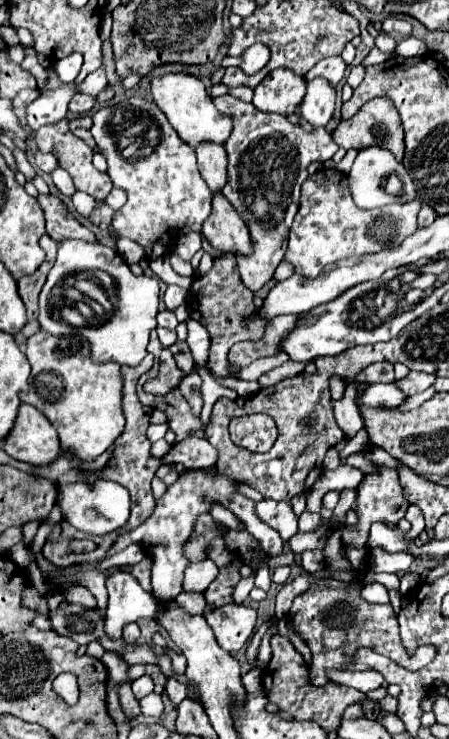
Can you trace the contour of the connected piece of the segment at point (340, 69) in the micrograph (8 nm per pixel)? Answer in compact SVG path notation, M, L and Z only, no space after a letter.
M333 56L333 58L323 58L321 62L317 62L317 66L313 66L313 70L309 70L309 74L305 74L305 80L313 80L313 78L325 78L329 80L331 86L337 86L343 78L345 72L345 62L341 56Z

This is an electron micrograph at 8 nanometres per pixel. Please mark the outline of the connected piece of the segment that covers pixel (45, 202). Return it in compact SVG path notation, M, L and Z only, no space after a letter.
M39 196L39 204L47 218L47 234L55 242L63 242L69 238L81 238L81 240L95 240L93 232L89 232L83 224L79 224L73 214L65 208L65 204L55 196Z

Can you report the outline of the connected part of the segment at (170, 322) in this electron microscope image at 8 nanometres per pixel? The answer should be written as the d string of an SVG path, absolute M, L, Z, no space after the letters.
M163 310L163 312L159 312L157 314L157 324L159 326L163 326L163 328L177 328L177 318L175 318L175 314L173 312L169 312L169 310Z

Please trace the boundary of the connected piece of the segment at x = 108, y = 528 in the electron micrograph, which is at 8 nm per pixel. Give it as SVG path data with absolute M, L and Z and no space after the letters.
M97 480L91 484L65 484L59 488L57 504L63 512L63 518L67 518L71 526L87 534L109 534L125 524L129 518L129 492L113 480Z

